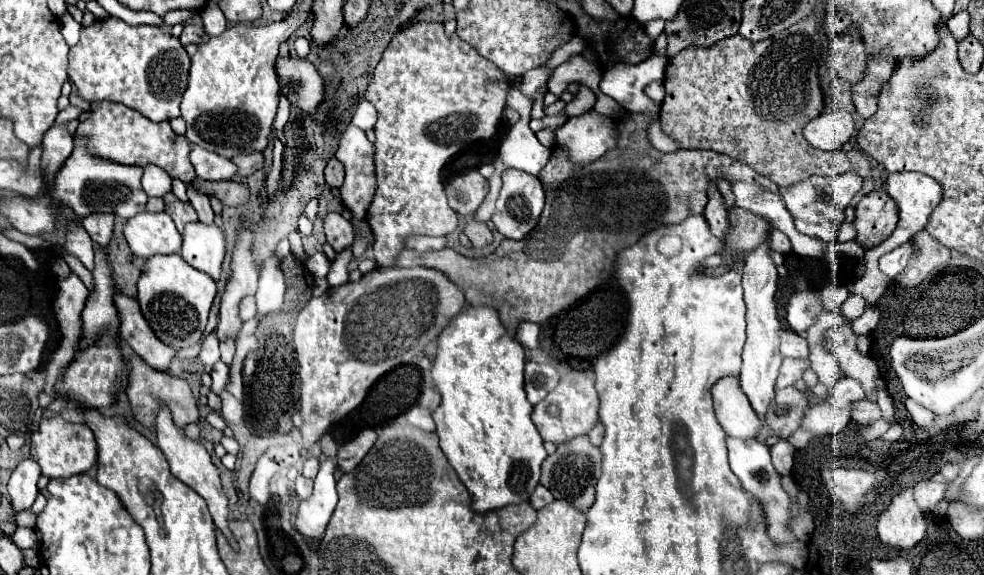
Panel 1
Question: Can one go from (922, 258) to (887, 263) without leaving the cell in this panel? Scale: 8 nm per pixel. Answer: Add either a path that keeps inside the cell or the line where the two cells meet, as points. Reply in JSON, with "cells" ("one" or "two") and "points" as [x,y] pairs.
{"cells":"two","points":[[894,280],[907,266],[908,260],[911,258],[912,245],[910,242]]}

